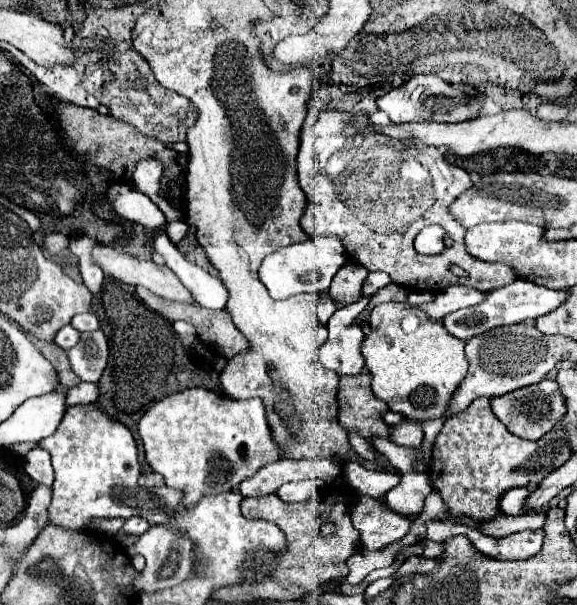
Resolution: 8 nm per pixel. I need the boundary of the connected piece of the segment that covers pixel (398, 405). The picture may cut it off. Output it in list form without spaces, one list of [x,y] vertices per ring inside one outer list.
[[[450,286],[444,292],[436,294],[436,300],[426,304],[424,308],[412,308],[406,302],[388,302],[378,304],[370,314],[370,334],[362,344],[362,354],[366,360],[366,368],[372,374],[372,390],[374,394],[388,404],[390,410],[402,414],[412,422],[436,420],[442,418],[450,406],[450,398],[456,392],[458,384],[464,380],[468,372],[468,360],[464,356],[464,342],[448,334],[442,326],[442,316],[448,312],[475,306],[486,298],[486,292],[468,286]]]

